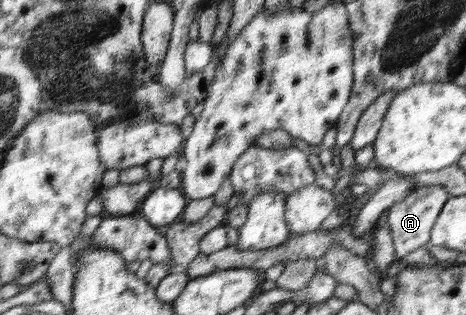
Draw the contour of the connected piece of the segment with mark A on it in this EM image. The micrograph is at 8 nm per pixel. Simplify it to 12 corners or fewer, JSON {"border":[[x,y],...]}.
{"border":[[441,185],[418,187],[389,208],[398,259],[424,247],[449,199]]}

